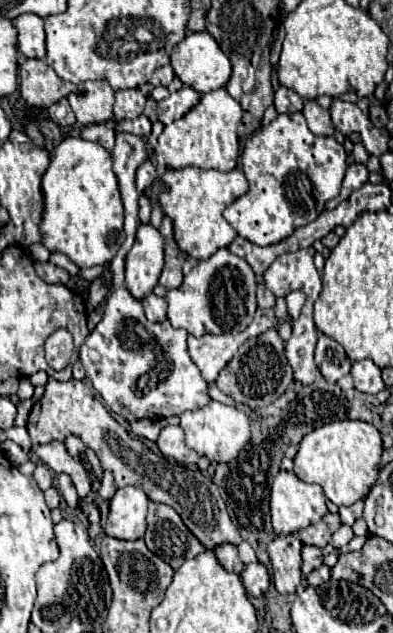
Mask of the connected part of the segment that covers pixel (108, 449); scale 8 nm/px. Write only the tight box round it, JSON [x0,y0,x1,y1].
[26,377,242,549]

